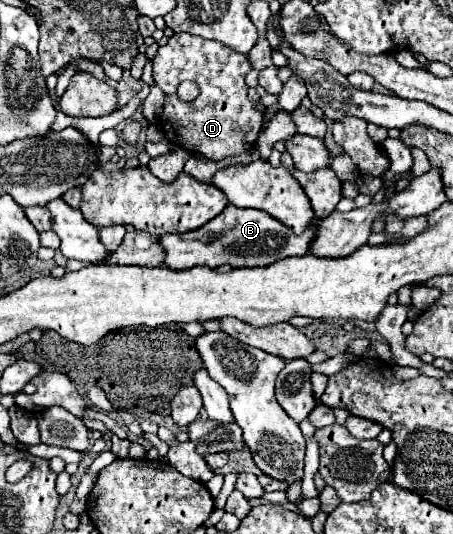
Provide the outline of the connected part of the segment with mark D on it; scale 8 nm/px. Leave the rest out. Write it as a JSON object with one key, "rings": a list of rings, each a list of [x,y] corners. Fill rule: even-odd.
{"rings":[[[186,32],[174,34],[166,46],[158,48],[152,62],[154,82],[166,94],[164,112],[160,116],[166,140],[210,160],[222,160],[252,150],[262,128],[262,112],[248,100],[244,76],[250,70],[252,64],[248,54],[234,52],[220,42],[204,40]],[[184,80],[192,80],[200,86],[200,96],[190,104],[176,98],[176,88]]]}

